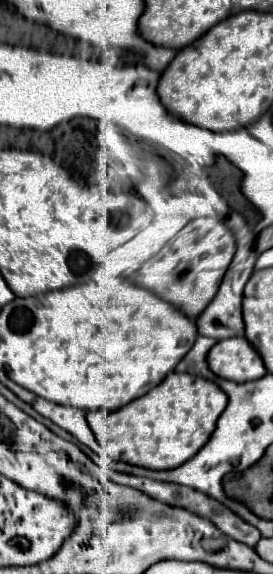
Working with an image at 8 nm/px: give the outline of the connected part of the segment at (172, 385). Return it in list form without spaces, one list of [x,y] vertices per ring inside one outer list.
[[[170,373],[158,387],[142,395],[140,399],[130,401],[130,405],[120,407],[116,411],[102,411],[102,409],[90,411],[86,419],[96,435],[96,441],[112,459],[148,469],[174,469],[202,449],[202,445],[210,439],[216,421],[224,409],[226,409],[226,393],[216,383],[190,373]]]

